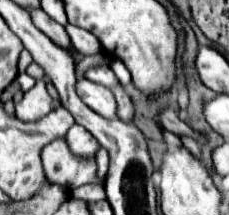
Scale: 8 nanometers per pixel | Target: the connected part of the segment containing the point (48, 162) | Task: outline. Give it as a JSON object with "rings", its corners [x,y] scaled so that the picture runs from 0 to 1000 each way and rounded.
{"rings":[[[249,642],[240,660],[205,670],[179,698],[179,744],[188,744],[188,781],[197,781],[214,847],[240,847],[240,856],[284,865],[301,884],[319,884],[354,856],[389,856],[389,847],[397,856],[450,856],[424,837],[415,753],[336,744],[301,707],[284,642]]]}

